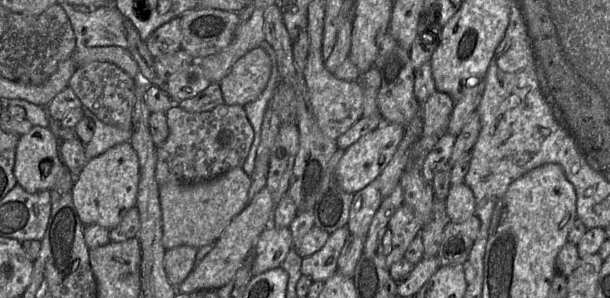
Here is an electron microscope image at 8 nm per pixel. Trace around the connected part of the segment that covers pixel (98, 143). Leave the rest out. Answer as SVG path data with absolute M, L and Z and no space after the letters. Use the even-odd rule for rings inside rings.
M81 107L86 117L91 119L95 124L95 130L91 141L85 145L85 156L87 161L104 153L109 148L129 142L132 136L132 129L120 128L108 125L96 117L96 115L86 107Z

